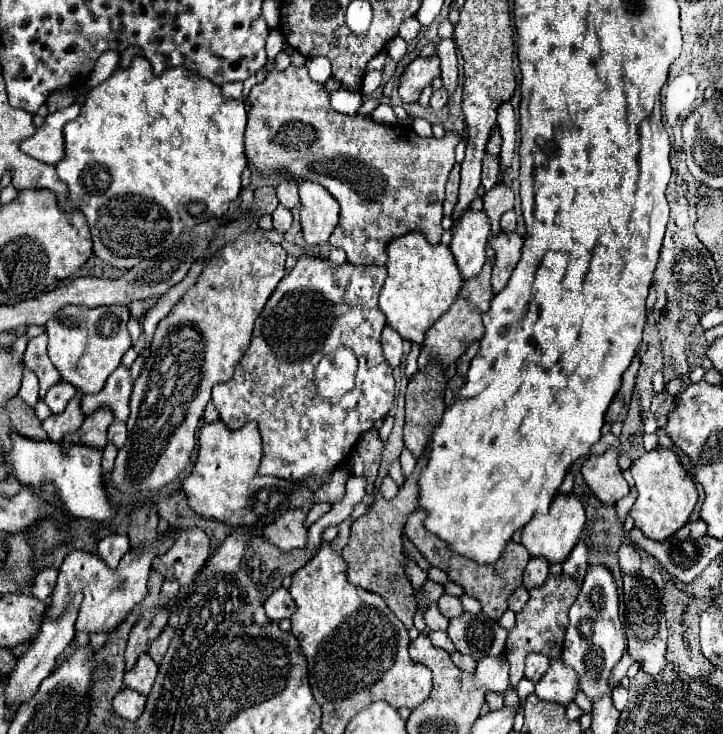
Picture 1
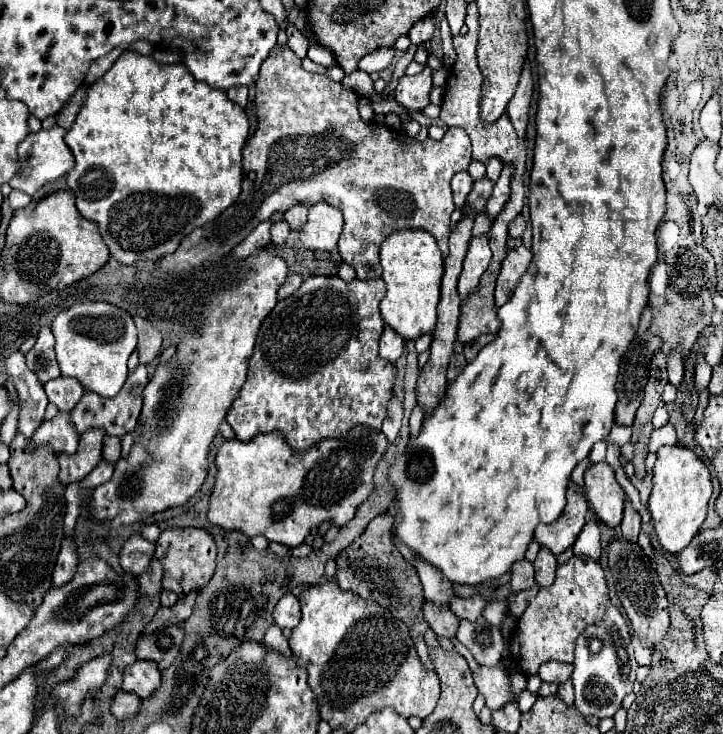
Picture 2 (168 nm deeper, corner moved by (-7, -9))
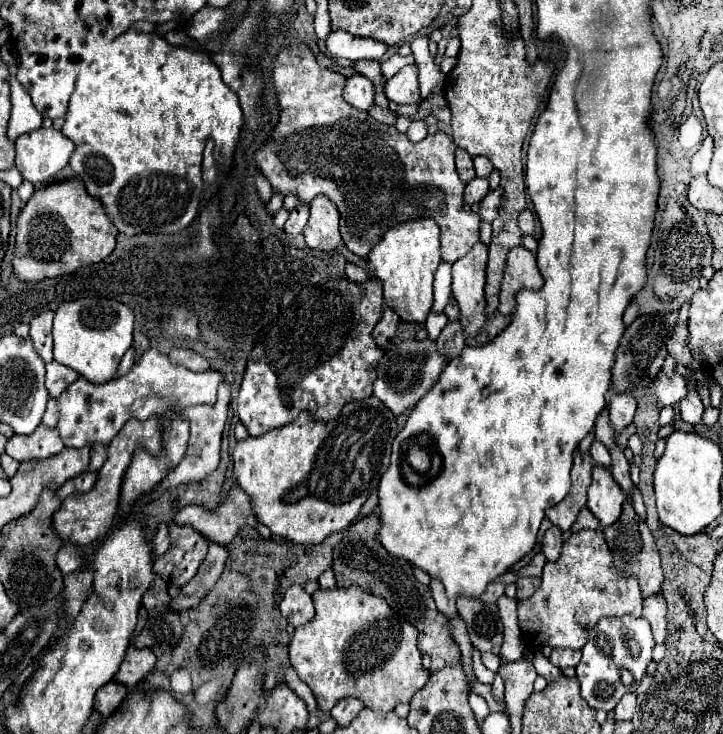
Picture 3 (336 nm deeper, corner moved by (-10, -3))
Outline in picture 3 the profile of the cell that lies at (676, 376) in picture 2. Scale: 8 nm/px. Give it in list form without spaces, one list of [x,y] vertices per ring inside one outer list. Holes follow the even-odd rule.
[[[689,303],[682,305],[682,309],[680,309],[680,325],[676,325],[674,335],[672,335],[670,343],[668,343],[668,353],[684,367],[688,367],[692,363],[692,353],[688,349],[688,325],[686,325],[689,308]]]

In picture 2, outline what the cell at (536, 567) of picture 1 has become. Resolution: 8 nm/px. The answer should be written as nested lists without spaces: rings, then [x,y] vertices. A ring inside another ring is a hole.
[[[541,547],[535,559],[535,583],[539,587],[551,587],[555,581],[555,569],[557,569],[557,561],[555,557],[549,553],[549,549]]]

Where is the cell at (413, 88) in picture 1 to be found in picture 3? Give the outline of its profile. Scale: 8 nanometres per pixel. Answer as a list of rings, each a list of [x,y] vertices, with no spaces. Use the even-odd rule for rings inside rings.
[[[408,65],[392,75],[386,85],[384,93],[390,101],[404,105],[404,103],[420,103],[420,89],[418,89],[418,71],[416,65]]]

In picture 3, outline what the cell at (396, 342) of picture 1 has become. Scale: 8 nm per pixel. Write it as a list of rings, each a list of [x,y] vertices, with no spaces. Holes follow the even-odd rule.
[[[384,309],[380,321],[376,323],[376,327],[372,331],[372,337],[378,347],[386,347],[390,343],[390,337],[394,335],[396,325],[398,325],[398,315],[392,309]]]

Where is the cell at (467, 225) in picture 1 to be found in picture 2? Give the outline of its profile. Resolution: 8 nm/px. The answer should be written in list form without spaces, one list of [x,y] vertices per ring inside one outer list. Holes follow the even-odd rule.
[[[473,237],[469,243],[467,257],[463,261],[463,273],[459,277],[459,295],[461,299],[467,299],[471,291],[479,285],[479,279],[483,271],[487,269],[491,261],[491,249],[489,249],[489,239],[483,237]]]

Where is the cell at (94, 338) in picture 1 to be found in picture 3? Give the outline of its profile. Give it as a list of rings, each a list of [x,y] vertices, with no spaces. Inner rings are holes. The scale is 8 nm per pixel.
[[[76,299],[60,305],[54,315],[54,359],[68,365],[92,383],[106,383],[114,379],[122,355],[132,345],[134,313],[124,303],[112,299]]]

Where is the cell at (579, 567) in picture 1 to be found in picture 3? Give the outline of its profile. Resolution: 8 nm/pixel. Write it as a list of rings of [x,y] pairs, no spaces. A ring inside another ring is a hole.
[[[584,507],[584,509],[578,513],[572,529],[600,529],[600,523],[598,523],[598,519],[590,513],[590,509]]]

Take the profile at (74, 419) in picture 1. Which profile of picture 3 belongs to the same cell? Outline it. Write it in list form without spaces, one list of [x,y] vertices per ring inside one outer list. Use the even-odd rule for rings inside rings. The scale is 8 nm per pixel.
[[[38,425],[36,431],[30,435],[14,435],[6,445],[6,453],[20,463],[28,459],[52,457],[62,449],[64,449],[64,443],[58,435],[58,429],[54,427],[50,429],[44,425]]]

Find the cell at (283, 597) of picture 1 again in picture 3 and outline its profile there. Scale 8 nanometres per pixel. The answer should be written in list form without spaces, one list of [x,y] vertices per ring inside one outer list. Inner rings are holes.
[[[292,585],[284,599],[280,601],[280,611],[288,619],[290,625],[300,627],[314,619],[314,603],[312,597],[304,591],[302,585]]]

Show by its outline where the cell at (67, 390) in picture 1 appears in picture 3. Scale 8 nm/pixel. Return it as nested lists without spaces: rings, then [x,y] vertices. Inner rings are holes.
[[[58,361],[46,363],[46,389],[52,397],[58,397],[68,389],[70,383],[78,379],[78,373],[74,369],[68,369],[66,365],[60,365]]]

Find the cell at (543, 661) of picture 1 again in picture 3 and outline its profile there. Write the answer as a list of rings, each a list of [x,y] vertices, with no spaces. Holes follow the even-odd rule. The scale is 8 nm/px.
[[[552,649],[552,655],[550,655],[550,661],[564,669],[564,667],[576,667],[580,663],[580,657],[582,653],[578,649]]]

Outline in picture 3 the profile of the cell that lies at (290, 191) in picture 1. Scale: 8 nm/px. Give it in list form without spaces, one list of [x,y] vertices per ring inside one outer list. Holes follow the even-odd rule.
[[[300,203],[300,205],[290,213],[290,217],[288,217],[286,225],[284,225],[284,231],[286,231],[288,235],[300,235],[300,233],[304,231],[304,227],[306,227],[306,221],[308,221],[308,205]]]

